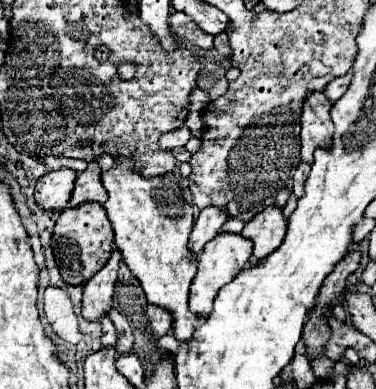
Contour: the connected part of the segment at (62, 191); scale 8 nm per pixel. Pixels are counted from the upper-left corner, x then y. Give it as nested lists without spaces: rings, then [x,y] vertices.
[[[62,167],[56,171],[46,171],[38,181],[36,181],[36,203],[42,209],[64,209],[70,201],[72,187],[74,187],[76,171]]]

